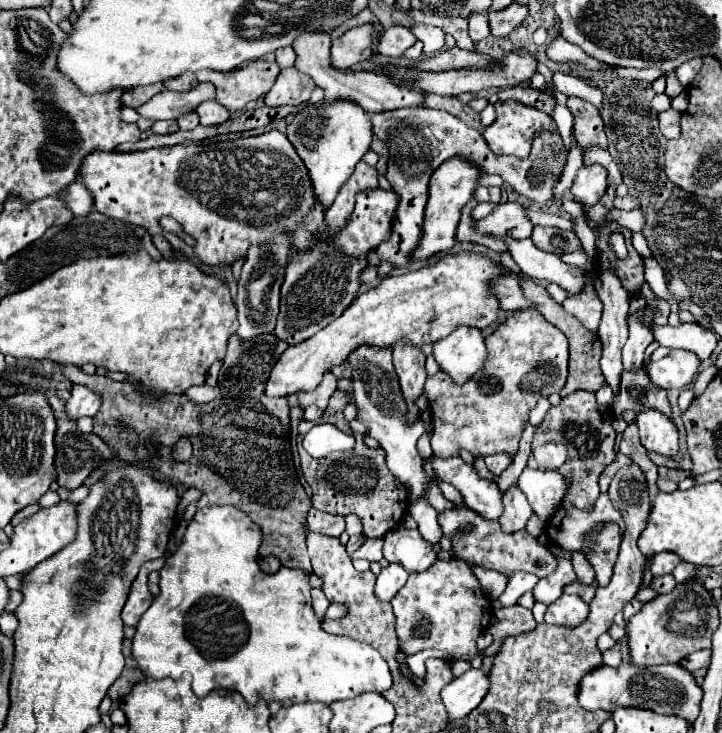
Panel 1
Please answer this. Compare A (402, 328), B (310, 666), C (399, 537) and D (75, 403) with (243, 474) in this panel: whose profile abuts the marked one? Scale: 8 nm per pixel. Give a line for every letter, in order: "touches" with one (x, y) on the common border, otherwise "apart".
A: touches (274, 397)
B: touches (248, 516)
C: apart
D: touches (94, 392)

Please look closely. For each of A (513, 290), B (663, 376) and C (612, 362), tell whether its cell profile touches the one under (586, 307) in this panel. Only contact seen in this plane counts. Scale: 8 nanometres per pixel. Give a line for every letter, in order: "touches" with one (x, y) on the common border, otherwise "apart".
A: apart
B: apart
C: touches (601, 309)

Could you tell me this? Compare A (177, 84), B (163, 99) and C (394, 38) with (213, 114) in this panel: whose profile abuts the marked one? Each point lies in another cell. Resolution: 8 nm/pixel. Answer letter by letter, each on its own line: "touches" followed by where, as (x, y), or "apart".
A: apart
B: touches (202, 101)
C: apart

